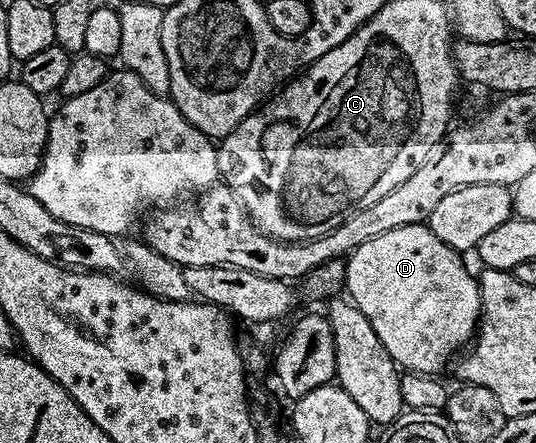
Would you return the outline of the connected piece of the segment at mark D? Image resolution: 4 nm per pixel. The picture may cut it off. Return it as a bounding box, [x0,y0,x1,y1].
[345,224,482,377]

